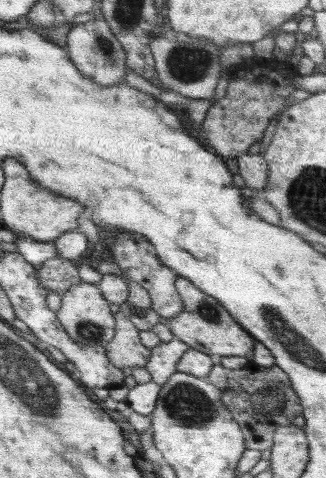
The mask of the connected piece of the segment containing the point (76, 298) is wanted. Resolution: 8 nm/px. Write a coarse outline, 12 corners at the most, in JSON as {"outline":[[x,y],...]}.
{"outline":[[98,285],[62,297],[57,316],[82,347],[105,348],[116,317]]}

